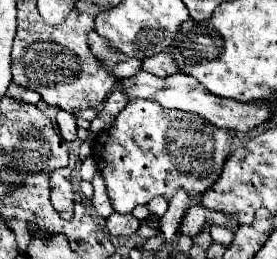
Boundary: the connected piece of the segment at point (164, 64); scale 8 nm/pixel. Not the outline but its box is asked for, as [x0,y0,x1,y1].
[141,50,179,78]

